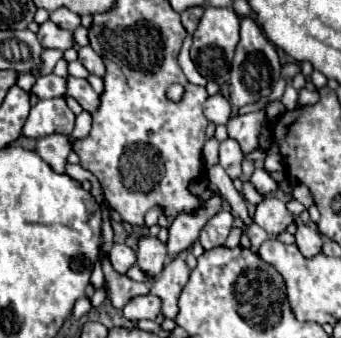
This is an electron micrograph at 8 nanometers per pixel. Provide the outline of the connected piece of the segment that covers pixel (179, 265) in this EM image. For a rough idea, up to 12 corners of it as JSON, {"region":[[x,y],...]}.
{"region":[[181,255],[165,265],[151,283],[163,299],[161,313],[177,317],[179,293],[189,281]]}

